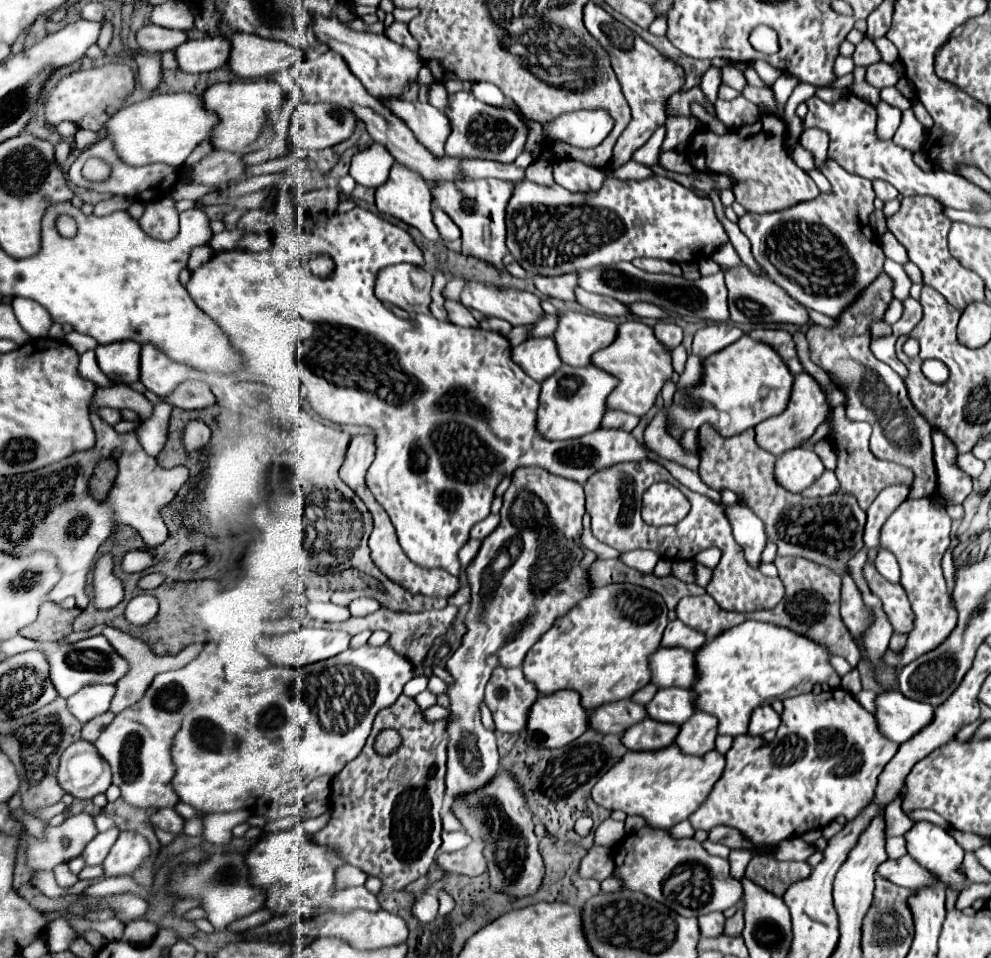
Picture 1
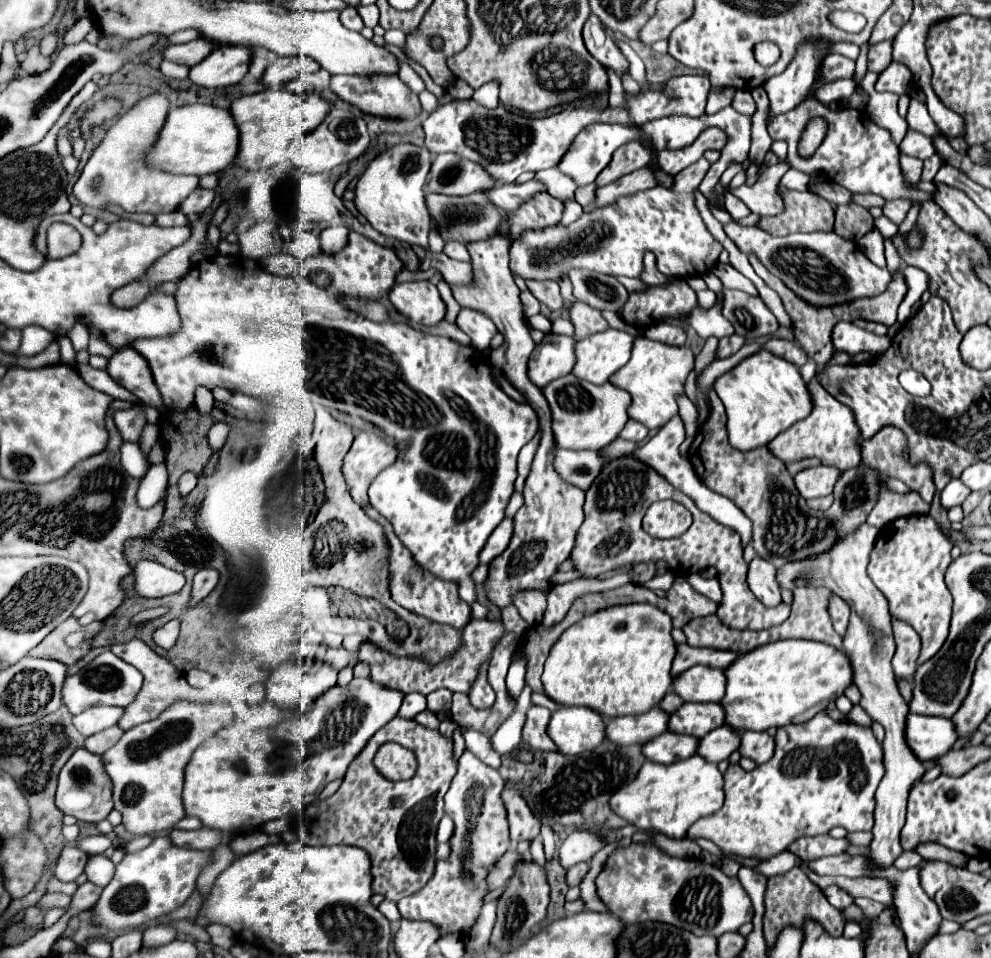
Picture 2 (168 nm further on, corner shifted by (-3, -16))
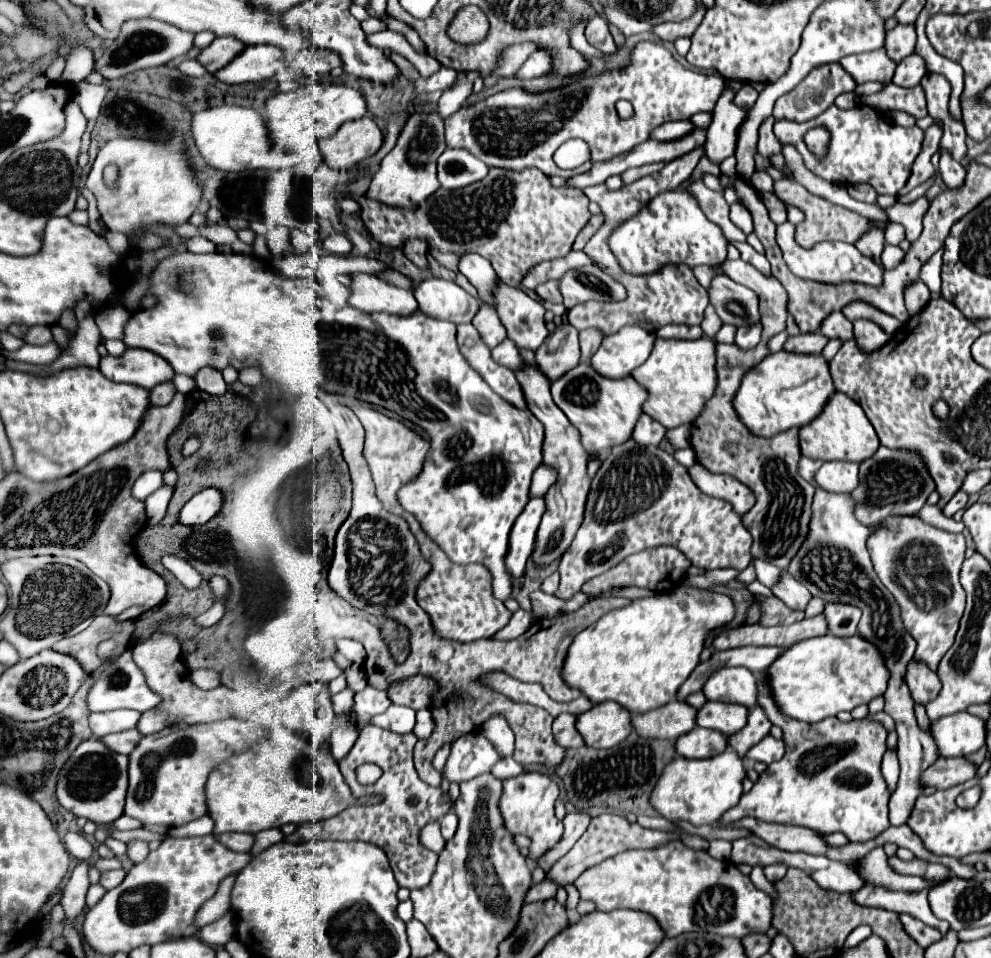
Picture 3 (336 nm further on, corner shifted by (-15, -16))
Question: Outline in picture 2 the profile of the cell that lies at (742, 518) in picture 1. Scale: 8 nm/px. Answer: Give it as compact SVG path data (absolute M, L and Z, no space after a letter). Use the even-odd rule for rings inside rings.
M755 556L755 560L749 564L749 576L747 576L751 592L765 604L765 606L777 606L781 604L781 588L777 584L777 568L773 564L767 564L763 558Z

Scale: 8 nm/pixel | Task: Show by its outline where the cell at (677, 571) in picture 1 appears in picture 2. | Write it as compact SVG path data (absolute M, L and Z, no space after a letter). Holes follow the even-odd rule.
M668 571L663 575L655 576L652 580L643 584L643 586L653 591L657 589L667 591L672 586L674 579L675 579L674 573Z

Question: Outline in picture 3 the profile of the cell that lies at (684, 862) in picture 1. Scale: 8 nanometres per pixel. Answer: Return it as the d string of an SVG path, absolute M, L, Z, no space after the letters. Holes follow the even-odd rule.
M681 842L619 852L587 868L575 880L575 886L583 900L597 904L597 910L629 908L655 916L667 936L709 932L743 938L749 932L767 932L771 928L771 900L753 886L749 876L741 874L729 860L715 860L707 852L691 850Z

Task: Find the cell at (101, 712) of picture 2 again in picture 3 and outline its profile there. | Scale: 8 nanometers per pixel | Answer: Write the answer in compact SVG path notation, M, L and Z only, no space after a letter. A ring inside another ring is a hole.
M131 710L99 712L89 716L89 726L97 738L103 738L105 734L111 734L111 732L123 732L123 730L135 728L139 716L141 716L139 712L131 712Z

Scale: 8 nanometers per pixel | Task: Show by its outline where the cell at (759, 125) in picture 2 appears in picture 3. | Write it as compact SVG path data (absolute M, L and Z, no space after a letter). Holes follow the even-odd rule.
M825 64L815 68L799 86L795 86L791 92L787 92L785 96L781 96L775 102L773 108L773 118L775 120L795 120L795 122L807 122L815 116L819 116L827 106L833 104L833 100L843 94L843 92L851 92L855 88L855 80L853 76L841 66L841 64Z

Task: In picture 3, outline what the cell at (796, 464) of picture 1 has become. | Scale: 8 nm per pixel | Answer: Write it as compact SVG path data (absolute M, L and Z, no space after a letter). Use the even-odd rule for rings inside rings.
M825 462L815 474L815 484L827 492L849 494L857 486L857 470L855 462Z

